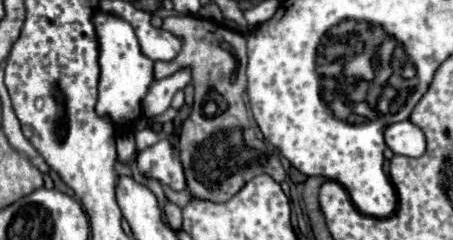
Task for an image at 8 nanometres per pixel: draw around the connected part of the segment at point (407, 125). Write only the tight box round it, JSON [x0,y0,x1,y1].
[384,121,426,157]

